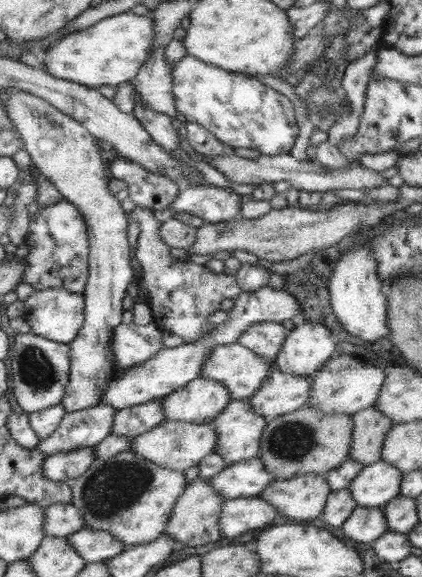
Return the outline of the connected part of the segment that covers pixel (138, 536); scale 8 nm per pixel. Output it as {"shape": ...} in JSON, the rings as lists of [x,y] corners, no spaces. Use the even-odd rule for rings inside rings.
{"shape":[[[124,451],[112,457],[100,457],[95,460],[90,470],[80,478],[71,481],[72,503],[82,511],[86,527],[96,530],[110,531],[128,546],[151,543],[160,538],[168,526],[171,514],[174,512],[184,487],[186,478],[181,470],[174,470],[164,465],[158,465],[136,451]]]}

